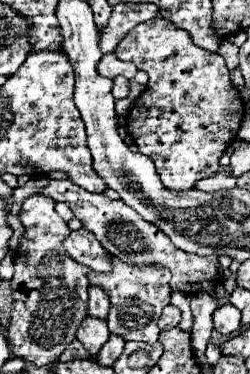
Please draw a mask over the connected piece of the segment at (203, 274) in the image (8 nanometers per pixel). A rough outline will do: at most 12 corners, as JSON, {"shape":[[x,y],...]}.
{"shape":[[71,181],[41,191],[71,207],[103,249],[161,265],[171,289],[217,297],[217,257],[185,253],[121,199]]}

